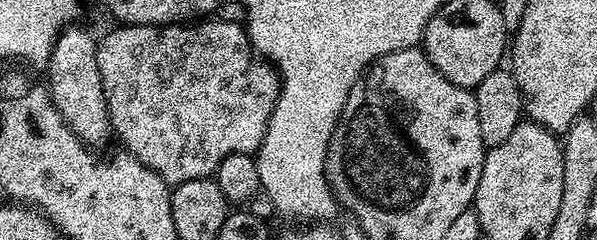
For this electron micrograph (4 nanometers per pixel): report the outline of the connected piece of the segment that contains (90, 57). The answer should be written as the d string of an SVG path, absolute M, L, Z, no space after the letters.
M69 26L56 37L56 45L52 47L52 53L46 65L48 80L46 87L48 95L51 96L54 106L58 110L60 117L70 126L70 130L81 140L83 144L97 146L104 144L109 139L113 139L114 133L112 123L108 117L108 107L106 106L106 94L102 86L102 72L98 70L98 58L96 57L97 37L91 36L84 28Z

